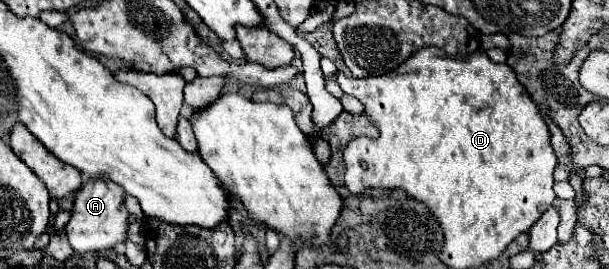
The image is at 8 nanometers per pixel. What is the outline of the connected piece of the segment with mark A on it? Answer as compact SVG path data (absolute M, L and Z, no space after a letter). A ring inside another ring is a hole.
M97 177L97 179L89 179L77 191L75 201L73 201L73 213L71 213L71 219L65 227L65 231L67 231L71 247L77 253L103 251L103 249L111 249L117 243L127 241L127 227L129 227L127 219L129 219L129 211L125 209L123 187L119 187L117 183L113 183L105 177Z

